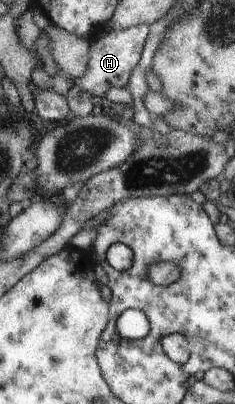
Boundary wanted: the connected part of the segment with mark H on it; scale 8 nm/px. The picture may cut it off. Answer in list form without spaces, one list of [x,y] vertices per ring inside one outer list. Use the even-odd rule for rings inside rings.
[[[139,23],[127,28],[114,28],[105,36],[101,36],[98,44],[89,53],[86,73],[81,78],[75,79],[74,83],[78,84],[91,96],[96,95],[101,98],[105,97],[105,93],[111,87],[127,87],[128,78],[138,61],[140,61],[140,55],[144,49],[149,29],[150,26],[147,23]]]

